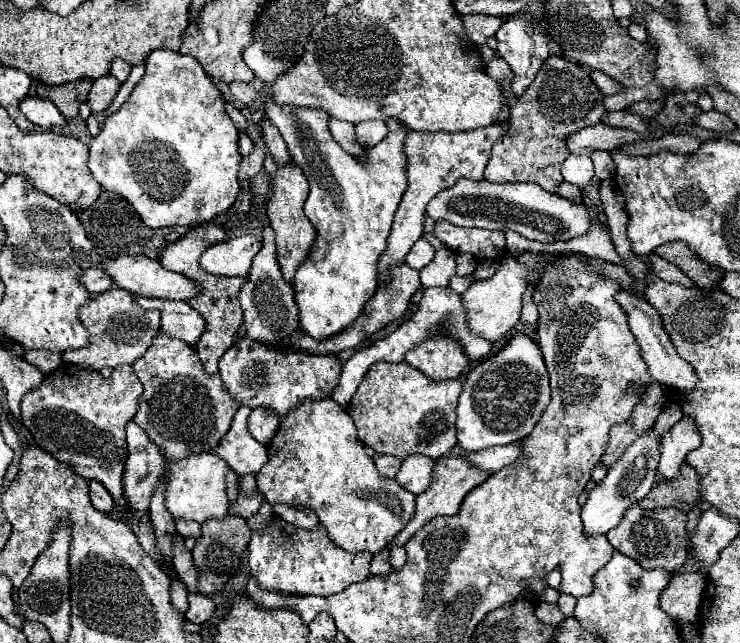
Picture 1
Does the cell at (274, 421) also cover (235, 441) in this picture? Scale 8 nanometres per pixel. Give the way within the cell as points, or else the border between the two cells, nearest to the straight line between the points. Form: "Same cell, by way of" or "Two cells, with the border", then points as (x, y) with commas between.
Two cells, with the border (251, 409), (251, 414), (248, 416), (247, 419), (248, 432), (252, 435), (252, 438), (255, 438), (258, 442), (267, 445)

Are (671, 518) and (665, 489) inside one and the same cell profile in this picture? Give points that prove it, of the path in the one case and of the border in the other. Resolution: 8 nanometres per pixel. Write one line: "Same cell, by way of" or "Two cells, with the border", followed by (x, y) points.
Two cells, with the border (637, 505), (648, 510), (657, 510), (660, 508), (672, 507), (687, 513)

